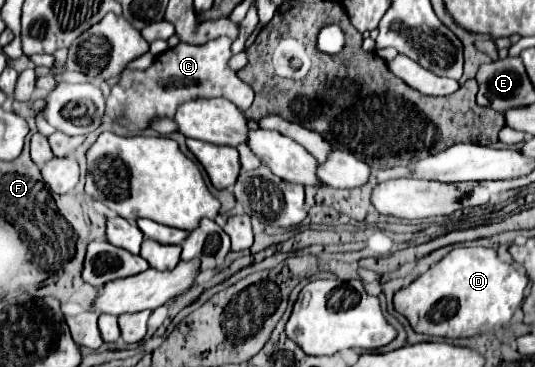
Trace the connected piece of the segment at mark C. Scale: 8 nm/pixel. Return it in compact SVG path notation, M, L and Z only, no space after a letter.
M219 37L215 41L209 41L205 45L189 45L179 43L165 53L157 55L153 65L143 71L131 71L125 69L117 81L117 85L111 89L111 95L107 97L107 111L105 115L121 125L121 127L139 127L147 129L151 127L153 119L167 117L173 119L177 107L191 99L211 99L211 97L225 97L233 101L241 111L249 109L253 103L253 89L243 83L235 71L227 67L227 61L231 59L231 39Z

